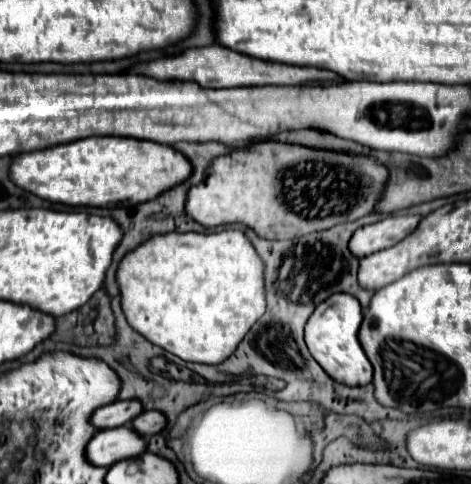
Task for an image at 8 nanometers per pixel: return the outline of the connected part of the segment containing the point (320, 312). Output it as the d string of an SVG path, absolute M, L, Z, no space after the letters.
M334 293L310 315L304 327L304 339L312 357L322 369L338 383L344 385L366 385L372 381L372 365L358 341L358 329L362 323L362 309L356 297L348 293Z

